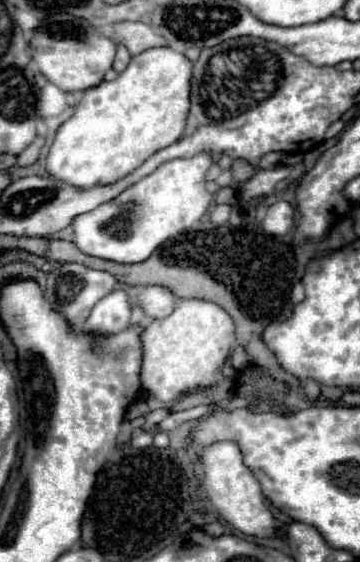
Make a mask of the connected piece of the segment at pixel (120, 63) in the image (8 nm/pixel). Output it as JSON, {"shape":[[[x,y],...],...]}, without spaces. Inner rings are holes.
{"shape":[[[119,44],[119,46],[117,46],[117,56],[115,56],[113,68],[115,68],[117,72],[123,72],[123,70],[127,68],[129,60],[131,60],[131,54],[129,54],[129,50],[127,50],[123,44]]]}

